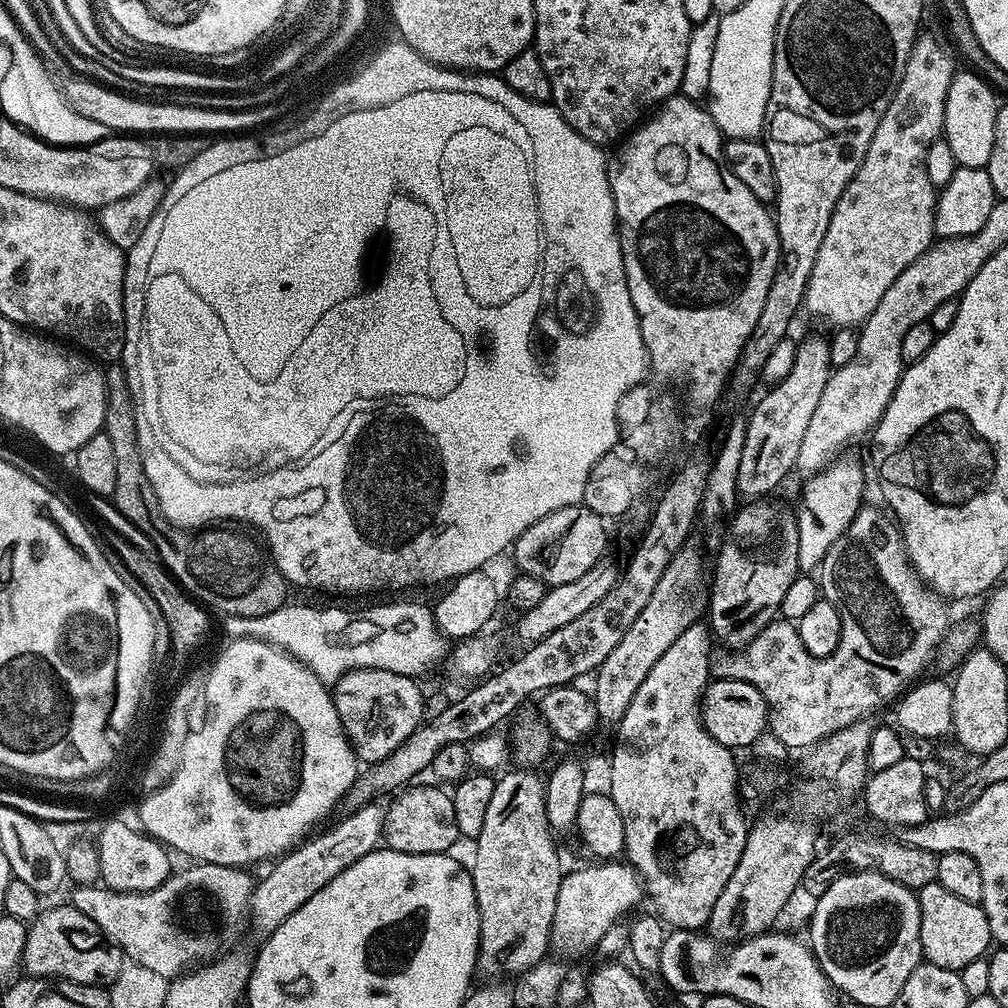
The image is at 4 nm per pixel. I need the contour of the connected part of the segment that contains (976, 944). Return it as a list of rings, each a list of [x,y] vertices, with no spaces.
[[[937,883],[922,886],[918,890],[918,899],[920,902],[920,950],[927,963],[959,973],[966,966],[970,966],[970,962],[981,959],[993,947],[990,922],[979,904],[966,902],[955,894],[950,894],[946,886]]]

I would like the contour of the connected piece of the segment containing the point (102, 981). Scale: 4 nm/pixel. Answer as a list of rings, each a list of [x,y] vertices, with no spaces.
[[[64,902],[64,904],[58,905],[57,908],[47,908],[45,907],[28,924],[28,937],[24,947],[24,962],[22,965],[23,971],[30,976],[43,978],[56,976],[55,978],[69,980],[70,982],[111,986],[126,963],[124,951],[107,943],[99,926],[90,918],[86,918],[86,914],[82,914],[82,910],[78,910],[70,902]]]

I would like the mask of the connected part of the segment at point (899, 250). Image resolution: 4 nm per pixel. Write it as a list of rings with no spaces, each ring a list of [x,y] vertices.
[[[917,39],[906,62],[902,82],[886,114],[882,114],[878,130],[874,130],[874,138],[868,147],[864,164],[846,186],[842,198],[838,198],[838,206],[834,206],[830,226],[826,226],[826,238],[822,238],[818,258],[814,258],[814,270],[810,274],[810,282],[804,295],[806,312],[833,324],[833,329],[852,330],[863,324],[866,318],[870,318],[870,314],[874,314],[874,306],[882,302],[882,294],[890,290],[894,278],[898,278],[898,274],[902,274],[906,266],[914,263],[934,243],[938,192],[926,174],[924,158],[928,145],[941,139],[946,94],[950,90],[953,75],[951,58],[934,41]]]

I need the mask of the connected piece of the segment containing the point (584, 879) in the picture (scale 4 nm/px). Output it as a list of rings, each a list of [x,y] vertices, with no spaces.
[[[596,862],[594,866],[567,871],[563,875],[550,930],[551,947],[554,950],[582,952],[597,947],[610,926],[623,919],[626,916],[624,914],[645,897],[643,877],[631,864],[620,862]]]

